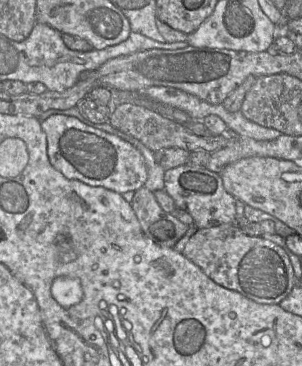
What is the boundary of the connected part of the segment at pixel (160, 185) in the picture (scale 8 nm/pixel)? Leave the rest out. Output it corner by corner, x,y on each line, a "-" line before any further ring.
77,107
69,108
66,110
58,110
58,109
49,109
42,113
39,117
37,117
40,121
44,121
49,116
54,114
61,114
61,115
68,115
78,118
83,123
103,130
109,134
116,135
120,137
121,139
129,142
134,147
136,147
143,155
146,166
147,166
147,180
144,184
144,187
150,190
151,192
157,191
157,190
163,190
164,189
164,172
165,169
163,169
162,166
160,166
154,157
154,152
152,152
149,148
147,148
142,142
139,140
133,138
130,135
127,135
118,129
114,128
109,122
106,123
95,123
89,120
86,117
83,117

